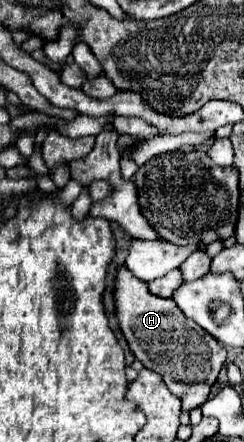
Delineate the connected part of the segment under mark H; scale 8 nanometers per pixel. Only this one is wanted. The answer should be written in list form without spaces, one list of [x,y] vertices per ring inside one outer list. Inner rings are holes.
[[[125,265],[117,267],[113,299],[115,317],[135,359],[139,359],[143,367],[163,377],[171,393],[181,399],[183,411],[189,413],[201,407],[207,401],[211,387],[217,381],[217,375],[227,359],[225,347],[207,331],[203,331],[193,319],[185,317],[173,299],[151,295],[147,283],[129,273]]]

